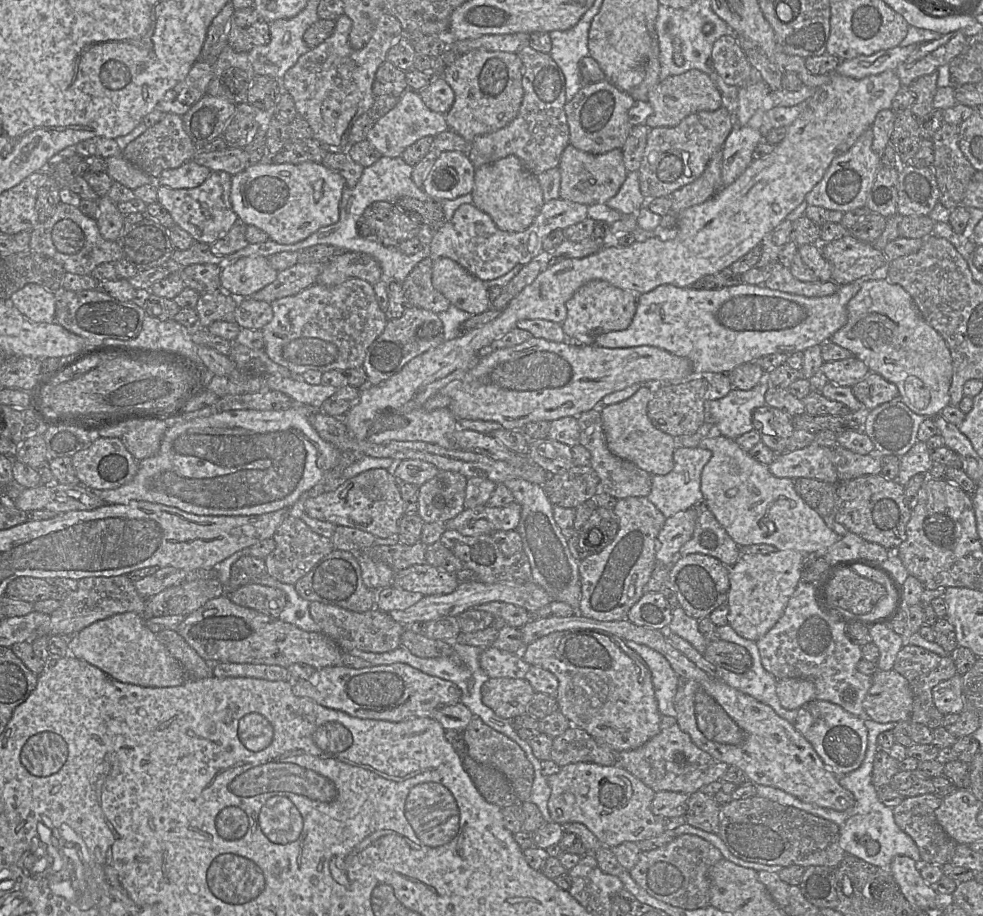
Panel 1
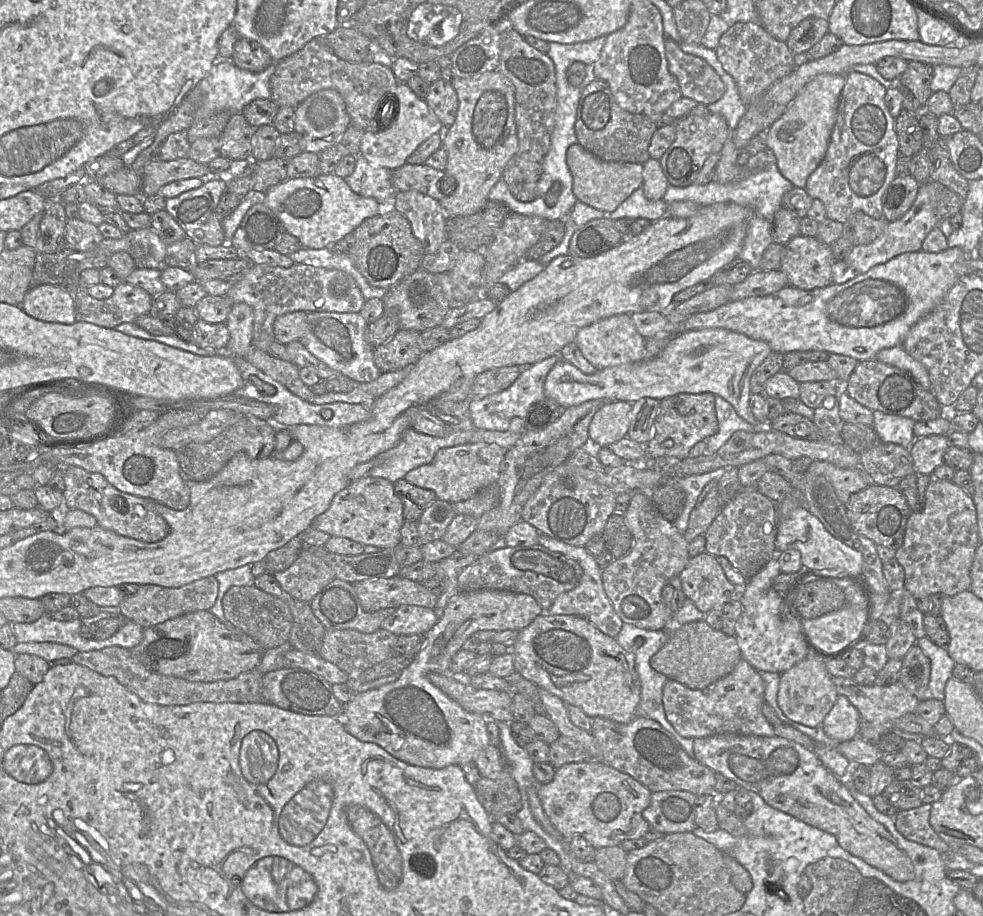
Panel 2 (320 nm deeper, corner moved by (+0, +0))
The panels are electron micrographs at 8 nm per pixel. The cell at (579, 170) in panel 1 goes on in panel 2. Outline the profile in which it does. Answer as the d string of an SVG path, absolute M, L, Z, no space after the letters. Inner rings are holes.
M578 143L567 149L566 162L573 178L573 193L578 201L604 212L614 211L643 183L643 164L605 162Z

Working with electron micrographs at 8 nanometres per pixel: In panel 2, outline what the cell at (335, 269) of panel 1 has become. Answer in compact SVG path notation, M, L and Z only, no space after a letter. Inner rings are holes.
M297 263L288 268L251 264L225 297L231 305L246 303L252 307L252 345L264 352L268 352L270 344L276 341L273 324L278 316L295 311L358 313L366 301L350 274L342 270Z

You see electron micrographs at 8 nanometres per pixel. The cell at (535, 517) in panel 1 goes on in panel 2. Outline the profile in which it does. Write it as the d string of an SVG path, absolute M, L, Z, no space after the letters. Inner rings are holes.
M540 535L539 545L575 560L583 570L580 584L576 588L558 596L545 613L550 615L576 615L583 617L606 635L616 638L624 623L605 593L602 582L602 570L597 564L595 557L591 555L585 547L572 546L547 535Z

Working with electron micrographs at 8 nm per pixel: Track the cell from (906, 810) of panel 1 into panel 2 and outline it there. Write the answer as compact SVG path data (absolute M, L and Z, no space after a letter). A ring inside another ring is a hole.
M923 803L917 808L900 810L895 816L895 826L906 839L945 853L950 849L930 824L931 804Z

